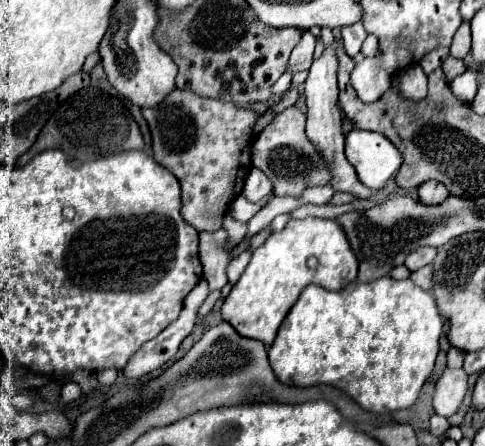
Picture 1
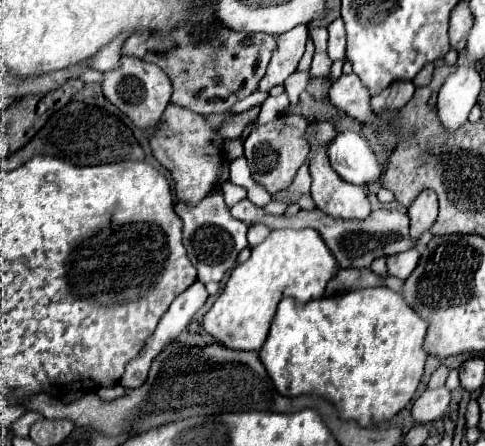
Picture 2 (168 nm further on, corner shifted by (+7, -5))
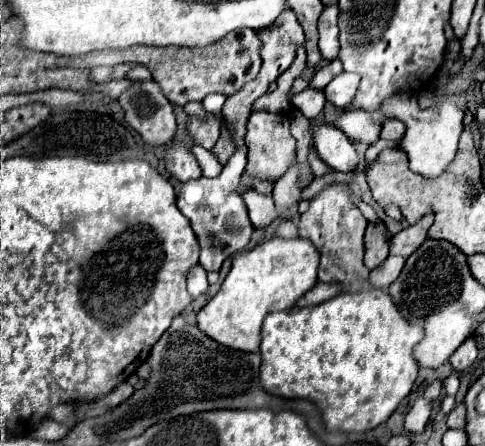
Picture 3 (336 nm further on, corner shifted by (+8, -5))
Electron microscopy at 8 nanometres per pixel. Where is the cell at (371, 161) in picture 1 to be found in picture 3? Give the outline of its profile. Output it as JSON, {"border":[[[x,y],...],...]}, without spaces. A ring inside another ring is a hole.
{"border":[[[328,123],[314,127],[314,147],[318,157],[332,167],[334,171],[354,171],[358,165],[358,153],[354,143],[334,127],[328,127]]]}

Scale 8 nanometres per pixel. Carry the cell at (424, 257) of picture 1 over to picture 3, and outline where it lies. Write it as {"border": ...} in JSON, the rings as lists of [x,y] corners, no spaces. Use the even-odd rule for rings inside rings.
{"border":[[[390,255],[380,267],[376,267],[376,269],[370,271],[370,283],[372,283],[372,287],[386,289],[388,285],[392,285],[398,279],[400,271],[404,269],[404,263],[406,263],[404,257]]]}

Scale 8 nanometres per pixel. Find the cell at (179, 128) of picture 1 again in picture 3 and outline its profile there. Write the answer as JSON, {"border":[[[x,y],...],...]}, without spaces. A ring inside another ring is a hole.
{"border":[[[174,141],[166,153],[164,153],[166,169],[172,177],[176,177],[180,183],[186,183],[190,179],[198,179],[202,175],[202,169],[186,141]]]}

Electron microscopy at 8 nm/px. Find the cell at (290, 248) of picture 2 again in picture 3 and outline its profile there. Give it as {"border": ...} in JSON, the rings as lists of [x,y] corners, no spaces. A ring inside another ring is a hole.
{"border":[[[272,237],[258,247],[236,255],[220,291],[198,311],[198,329],[220,345],[248,353],[258,351],[262,321],[268,311],[292,309],[296,301],[316,285],[318,263],[320,253],[302,237]]]}

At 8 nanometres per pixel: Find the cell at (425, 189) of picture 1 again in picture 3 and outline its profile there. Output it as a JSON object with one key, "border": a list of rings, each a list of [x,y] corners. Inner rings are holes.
{"border":[[[426,213],[418,223],[402,229],[400,233],[396,233],[390,241],[390,255],[404,255],[410,257],[424,241],[426,241],[426,233],[430,229],[434,221],[432,213]]]}

